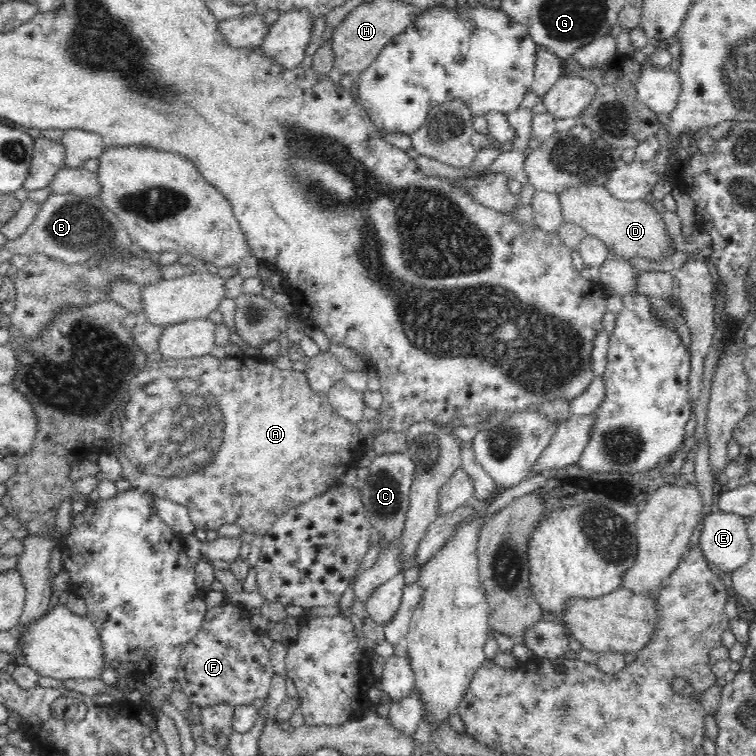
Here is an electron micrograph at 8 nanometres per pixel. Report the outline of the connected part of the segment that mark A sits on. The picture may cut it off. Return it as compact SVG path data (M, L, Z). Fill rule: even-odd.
M246 354L239 356L225 356L217 358L212 355L191 357L185 359L166 359L160 361L152 360L144 368L143 372L135 378L132 384L128 404L120 412L120 418L112 418L110 451L115 454L121 463L121 476L129 481L131 487L146 492L154 497L164 498L171 502L182 504L188 509L192 523L196 529L204 531L217 531L227 524L240 525L242 531L256 535L258 539L263 538L278 518L290 507L299 506L308 502L316 495L323 494L337 484L338 478L348 470L357 465L360 452L364 450L364 435L358 435L357 423L338 414L331 403L326 400L324 392L316 392L309 385L307 374L304 371L294 369L280 370L272 360L264 361L263 358L250 357Z

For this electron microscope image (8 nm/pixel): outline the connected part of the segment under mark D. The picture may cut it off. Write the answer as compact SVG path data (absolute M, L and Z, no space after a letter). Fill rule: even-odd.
M582 185L567 188L559 194L563 220L575 222L585 228L587 236L594 236L604 242L617 258L648 258L660 260L676 252L673 238L666 230L666 224L656 208L642 199L624 200L616 198L605 185Z

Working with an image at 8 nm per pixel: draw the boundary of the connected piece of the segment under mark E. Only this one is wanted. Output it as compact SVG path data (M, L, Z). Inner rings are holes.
M716 508L708 514L699 542L706 559L725 573L738 570L751 558L747 520Z

